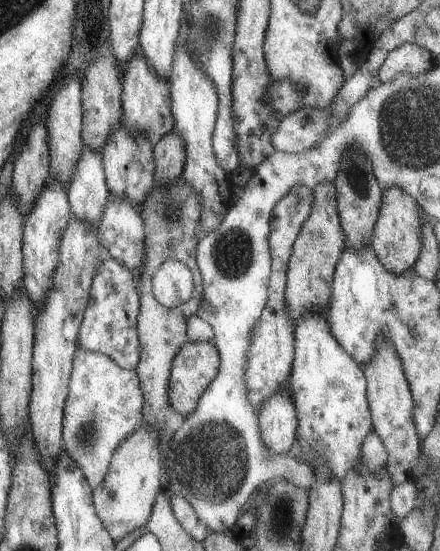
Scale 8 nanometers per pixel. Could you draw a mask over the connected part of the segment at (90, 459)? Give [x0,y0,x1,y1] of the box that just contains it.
[62,348,143,488]

